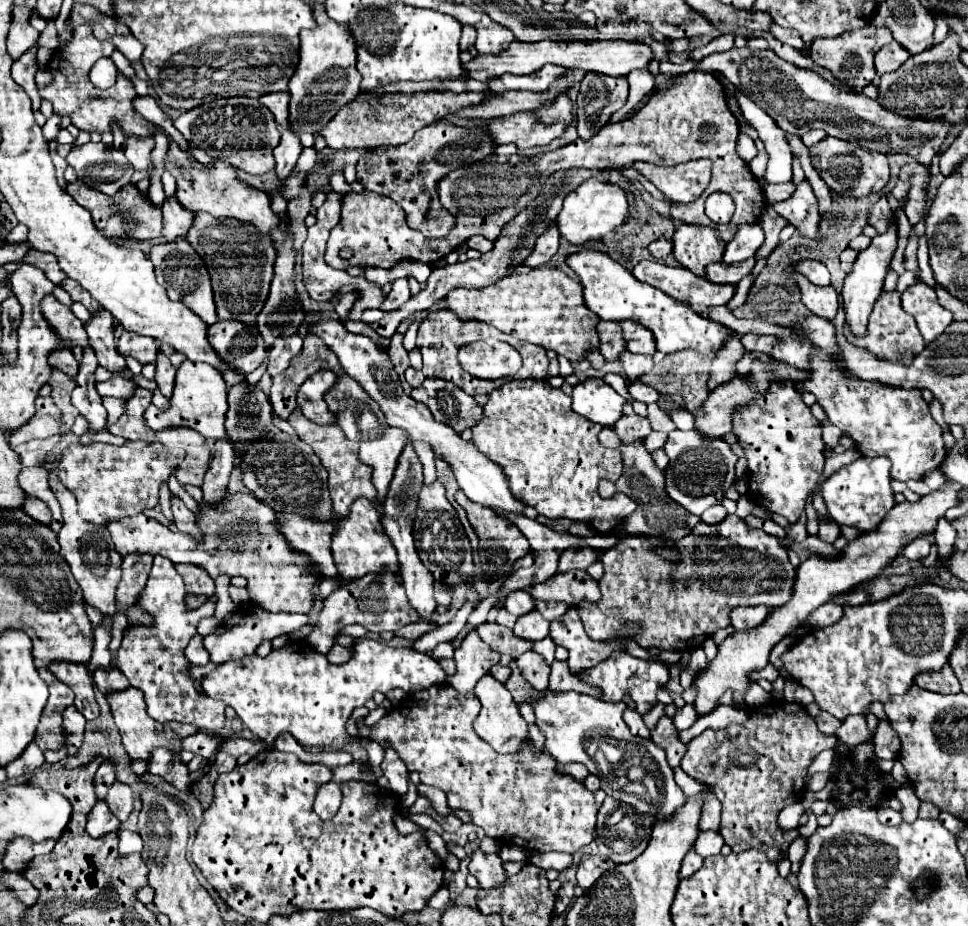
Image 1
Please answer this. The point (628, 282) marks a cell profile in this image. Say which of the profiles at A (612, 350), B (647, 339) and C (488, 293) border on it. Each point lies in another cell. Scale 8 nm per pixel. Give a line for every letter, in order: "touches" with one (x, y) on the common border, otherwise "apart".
A: touches (609, 320)
B: touches (644, 327)
C: touches (583, 299)

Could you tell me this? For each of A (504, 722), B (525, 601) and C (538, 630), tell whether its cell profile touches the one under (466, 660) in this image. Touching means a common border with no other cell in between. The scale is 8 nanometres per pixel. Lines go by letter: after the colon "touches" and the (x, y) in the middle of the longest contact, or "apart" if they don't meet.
A: touches (477, 683)
B: apart
C: apart

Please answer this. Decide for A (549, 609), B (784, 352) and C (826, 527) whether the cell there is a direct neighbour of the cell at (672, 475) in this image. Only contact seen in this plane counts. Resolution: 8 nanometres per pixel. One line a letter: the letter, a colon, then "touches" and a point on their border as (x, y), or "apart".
A: apart
B: apart
C: apart

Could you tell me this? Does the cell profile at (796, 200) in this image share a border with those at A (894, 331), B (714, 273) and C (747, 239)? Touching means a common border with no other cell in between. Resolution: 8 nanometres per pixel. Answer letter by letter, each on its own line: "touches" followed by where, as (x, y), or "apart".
A: apart
B: apart
C: apart

